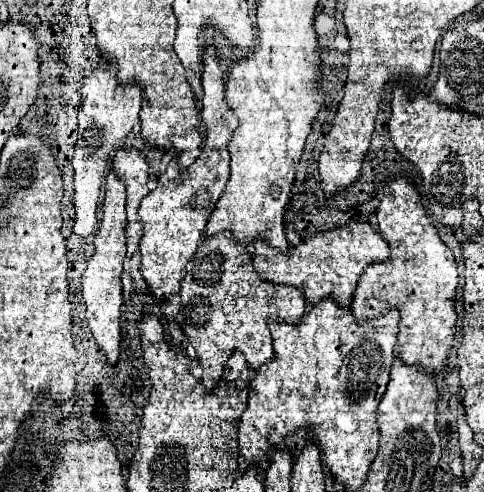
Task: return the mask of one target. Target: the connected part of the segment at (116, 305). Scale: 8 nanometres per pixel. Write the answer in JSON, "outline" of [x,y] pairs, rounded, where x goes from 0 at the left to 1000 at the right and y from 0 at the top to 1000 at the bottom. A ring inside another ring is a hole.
{"outline":[[[227,348],[219,360],[219,384],[215,384],[215,413],[202,417],[198,429],[198,470],[182,478],[182,490],[198,498],[194,514],[182,518],[182,526],[165,530],[165,600],[174,600],[174,624],[182,624],[182,665],[190,665],[190,705],[198,705],[198,722],[215,722],[223,738],[244,738],[248,726],[248,640],[252,640],[252,530],[256,518],[264,518],[260,502],[260,380],[248,372],[240,348]]]}

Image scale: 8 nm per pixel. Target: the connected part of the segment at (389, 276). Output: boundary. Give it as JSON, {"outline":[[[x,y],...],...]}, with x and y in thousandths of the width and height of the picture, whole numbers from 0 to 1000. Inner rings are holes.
{"outline":[[[839,356],[814,360],[802,380],[793,380],[793,400],[777,425],[777,445],[798,445],[789,453],[798,461],[806,457],[806,470],[793,474],[802,482],[806,522],[793,535],[756,543],[752,559],[744,563],[744,579],[736,579],[727,636],[736,648],[760,648],[789,640],[818,620],[826,632],[818,717],[843,742],[864,738],[876,742],[880,754],[909,762],[926,754],[926,713],[938,701],[946,652],[938,628],[946,583],[938,518],[909,486],[905,465],[872,417],[868,392]],[[802,445],[818,445],[818,453],[802,453]],[[814,457],[818,465],[810,465]]]}

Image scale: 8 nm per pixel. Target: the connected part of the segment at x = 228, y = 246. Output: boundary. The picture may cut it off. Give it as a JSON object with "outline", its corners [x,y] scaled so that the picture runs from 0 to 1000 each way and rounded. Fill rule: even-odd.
{"outline":[[[471,470],[438,478],[438,486],[417,486],[401,526],[388,530],[384,559],[372,579],[372,661],[388,693],[397,685],[413,738],[426,742],[450,742],[467,734],[467,722],[475,730],[483,713],[500,713],[512,742],[533,750],[541,738],[566,726],[562,685],[550,657],[554,640],[587,648],[595,657],[616,657],[632,636],[628,596],[616,583],[574,575],[566,579],[537,567],[537,559],[521,543],[517,502],[504,494],[488,494],[479,478],[471,478]],[[459,518],[471,518],[471,526],[459,526]],[[421,685],[438,685],[430,693],[430,705],[421,701]]]}

